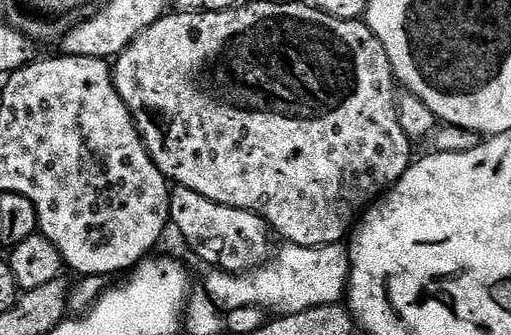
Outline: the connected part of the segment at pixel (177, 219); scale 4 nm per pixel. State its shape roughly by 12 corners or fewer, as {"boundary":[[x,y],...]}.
{"boundary":[[174,185],[167,218],[227,274],[264,266],[271,227],[249,210]]}

